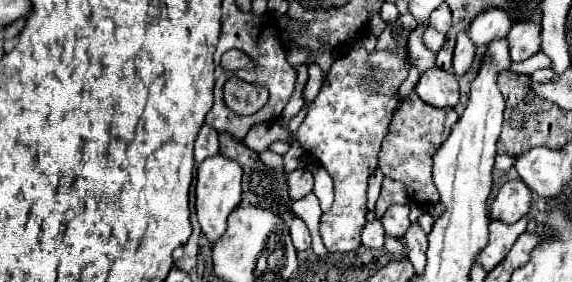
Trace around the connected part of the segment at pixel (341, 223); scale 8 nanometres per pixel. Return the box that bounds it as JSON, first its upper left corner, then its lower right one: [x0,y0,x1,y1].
[297,19,411,253]

